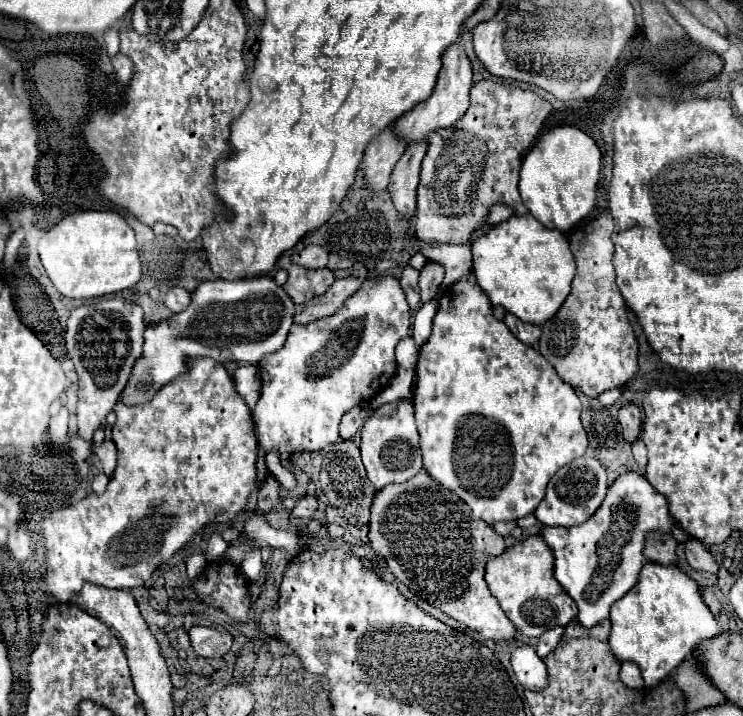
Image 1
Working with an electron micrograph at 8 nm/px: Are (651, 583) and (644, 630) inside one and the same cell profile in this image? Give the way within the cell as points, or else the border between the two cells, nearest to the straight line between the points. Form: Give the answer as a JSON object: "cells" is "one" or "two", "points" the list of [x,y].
{"cells":"one","points":[[646,607]]}

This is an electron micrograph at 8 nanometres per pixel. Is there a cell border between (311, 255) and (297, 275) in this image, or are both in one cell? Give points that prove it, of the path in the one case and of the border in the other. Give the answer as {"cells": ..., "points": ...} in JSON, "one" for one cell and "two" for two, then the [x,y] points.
{"cells":"two","points":[[292,263],[304,266],[304,268],[327,268]]}

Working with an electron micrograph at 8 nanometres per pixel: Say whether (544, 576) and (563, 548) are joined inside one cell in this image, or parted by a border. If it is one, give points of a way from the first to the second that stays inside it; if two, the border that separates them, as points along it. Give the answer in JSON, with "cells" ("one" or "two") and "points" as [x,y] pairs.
{"cells":"two","points":[[541,534],[542,538],[548,543],[548,546],[552,547],[554,553],[556,580],[560,582],[562,588],[566,590],[575,602]]}

